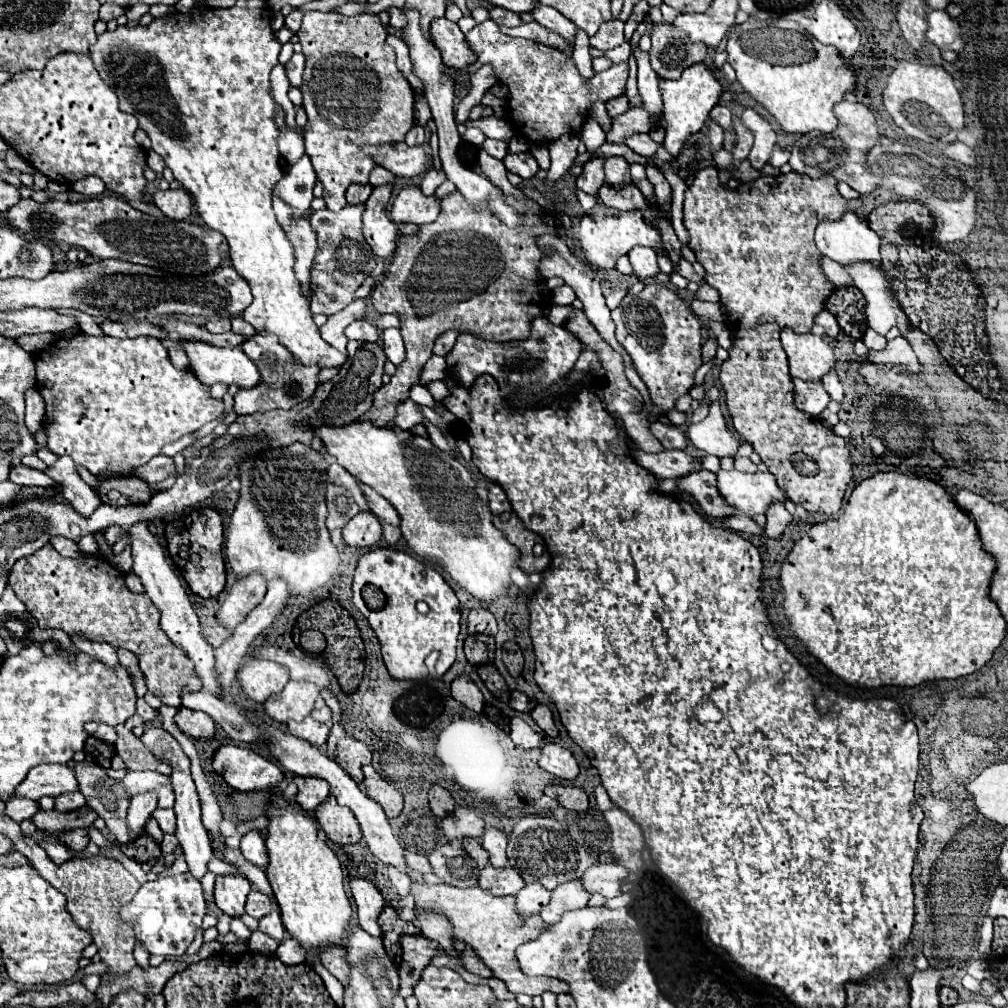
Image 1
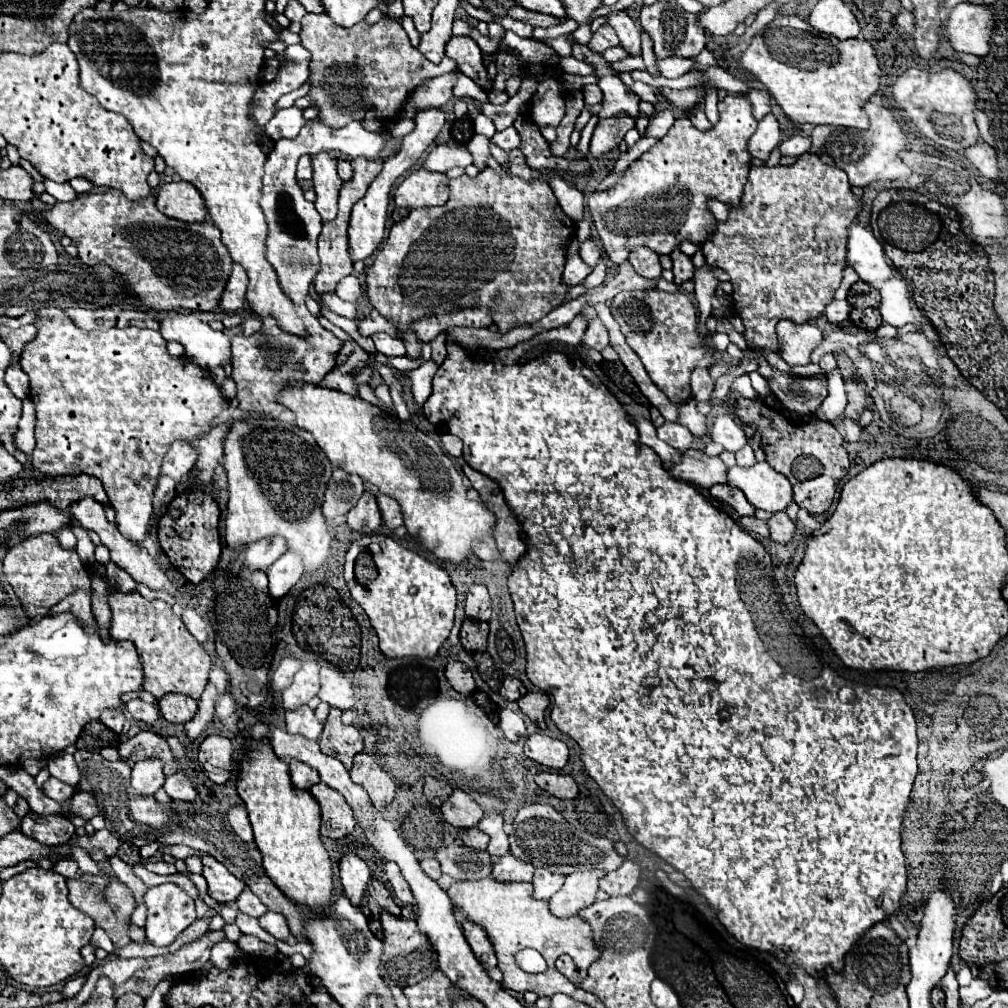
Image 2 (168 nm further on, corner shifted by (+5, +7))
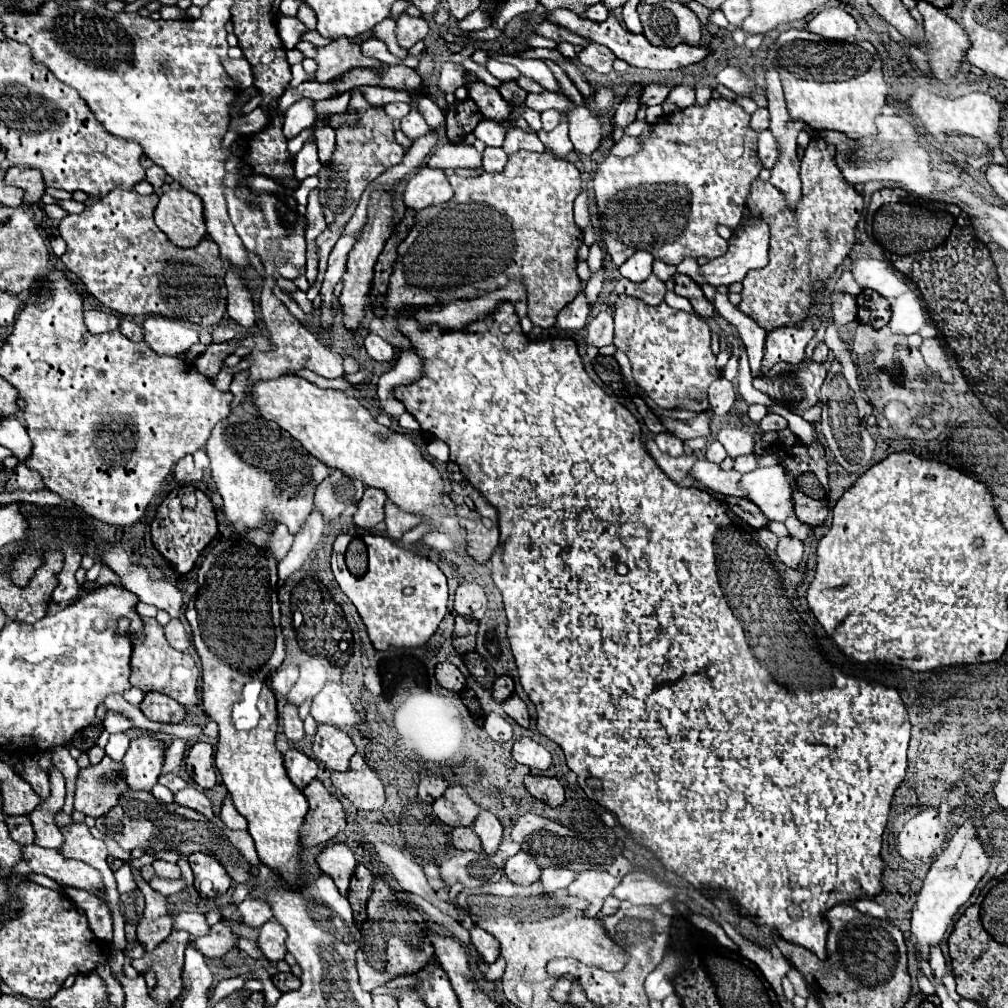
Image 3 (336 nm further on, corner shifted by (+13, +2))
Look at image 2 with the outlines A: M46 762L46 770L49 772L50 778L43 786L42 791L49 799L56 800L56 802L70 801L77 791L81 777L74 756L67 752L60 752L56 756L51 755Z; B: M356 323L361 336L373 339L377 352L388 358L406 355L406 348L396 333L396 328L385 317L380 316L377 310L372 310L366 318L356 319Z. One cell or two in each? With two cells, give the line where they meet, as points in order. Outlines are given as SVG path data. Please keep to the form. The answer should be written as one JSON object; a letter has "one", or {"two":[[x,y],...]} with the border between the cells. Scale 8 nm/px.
{"A":{"two":[[50,777],[59,779],[76,788]]},"B":{"two":[[370,336],[381,331],[398,336]]}}

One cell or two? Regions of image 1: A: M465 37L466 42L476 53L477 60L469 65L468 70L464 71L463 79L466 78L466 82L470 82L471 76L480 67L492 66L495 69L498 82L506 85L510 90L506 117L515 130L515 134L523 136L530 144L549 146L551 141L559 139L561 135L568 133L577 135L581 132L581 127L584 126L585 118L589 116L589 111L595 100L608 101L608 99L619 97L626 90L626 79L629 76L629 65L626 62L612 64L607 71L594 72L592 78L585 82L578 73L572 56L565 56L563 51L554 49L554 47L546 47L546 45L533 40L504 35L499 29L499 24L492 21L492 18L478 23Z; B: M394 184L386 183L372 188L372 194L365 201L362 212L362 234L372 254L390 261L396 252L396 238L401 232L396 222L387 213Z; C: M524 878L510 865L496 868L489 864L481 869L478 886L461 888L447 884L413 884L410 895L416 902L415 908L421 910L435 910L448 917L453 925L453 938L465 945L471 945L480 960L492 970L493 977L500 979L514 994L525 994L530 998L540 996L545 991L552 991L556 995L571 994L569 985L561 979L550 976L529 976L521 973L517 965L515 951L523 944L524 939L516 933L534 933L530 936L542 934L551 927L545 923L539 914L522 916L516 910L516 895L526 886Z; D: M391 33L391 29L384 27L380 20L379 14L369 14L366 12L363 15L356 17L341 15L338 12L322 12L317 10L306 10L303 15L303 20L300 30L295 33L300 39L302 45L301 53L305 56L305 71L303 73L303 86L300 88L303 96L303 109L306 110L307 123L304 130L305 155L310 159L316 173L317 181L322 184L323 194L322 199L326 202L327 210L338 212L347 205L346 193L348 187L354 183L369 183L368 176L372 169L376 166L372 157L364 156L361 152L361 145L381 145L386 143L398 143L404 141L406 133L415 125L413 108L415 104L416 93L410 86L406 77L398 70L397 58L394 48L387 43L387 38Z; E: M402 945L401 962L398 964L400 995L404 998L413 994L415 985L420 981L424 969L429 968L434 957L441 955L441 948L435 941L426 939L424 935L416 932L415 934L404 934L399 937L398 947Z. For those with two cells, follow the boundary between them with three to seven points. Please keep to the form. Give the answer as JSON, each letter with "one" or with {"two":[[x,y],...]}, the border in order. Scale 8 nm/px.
{"A":"one","B":"one","C":{"two":[[478,886],[496,895],[515,895]]},"D":"one","E":"one"}

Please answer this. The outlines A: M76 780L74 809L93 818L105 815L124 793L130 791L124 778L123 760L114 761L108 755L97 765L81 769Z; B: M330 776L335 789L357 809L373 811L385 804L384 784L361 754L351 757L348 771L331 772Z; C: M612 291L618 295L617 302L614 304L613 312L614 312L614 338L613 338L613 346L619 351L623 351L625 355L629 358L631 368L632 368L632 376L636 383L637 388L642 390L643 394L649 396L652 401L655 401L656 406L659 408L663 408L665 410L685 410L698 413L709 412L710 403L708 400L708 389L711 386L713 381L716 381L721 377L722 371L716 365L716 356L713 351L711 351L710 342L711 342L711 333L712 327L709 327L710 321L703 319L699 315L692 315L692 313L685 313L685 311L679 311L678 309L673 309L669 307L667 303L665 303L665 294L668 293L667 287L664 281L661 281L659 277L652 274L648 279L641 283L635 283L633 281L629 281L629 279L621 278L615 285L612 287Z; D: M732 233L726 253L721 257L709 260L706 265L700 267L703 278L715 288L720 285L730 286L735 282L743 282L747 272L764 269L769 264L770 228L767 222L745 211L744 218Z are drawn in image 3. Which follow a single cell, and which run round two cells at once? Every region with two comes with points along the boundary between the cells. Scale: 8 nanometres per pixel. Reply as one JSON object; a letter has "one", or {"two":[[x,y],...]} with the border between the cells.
{"A":"one","B":"one","C":{"two":[[619,294],[629,294],[651,305],[659,304],[663,301]]},"D":"one"}

